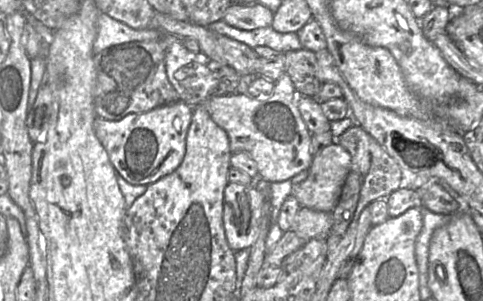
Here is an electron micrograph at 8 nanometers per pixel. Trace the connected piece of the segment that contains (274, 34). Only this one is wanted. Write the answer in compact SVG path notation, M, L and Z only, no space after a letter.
M219 20L210 24L208 28L216 34L242 42L252 49L267 46L278 53L303 49L297 33L280 33L272 26L248 31L232 27L224 20Z

